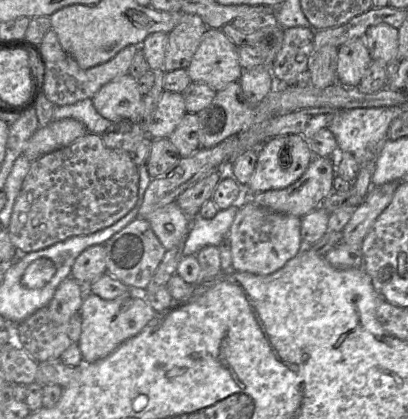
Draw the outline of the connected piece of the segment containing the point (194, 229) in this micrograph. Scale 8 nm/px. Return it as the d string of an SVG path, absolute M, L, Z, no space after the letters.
M239 202L227 209L219 210L211 219L204 219L199 215L192 218L184 240L183 256L196 255L208 245L219 246L229 232L240 207Z

